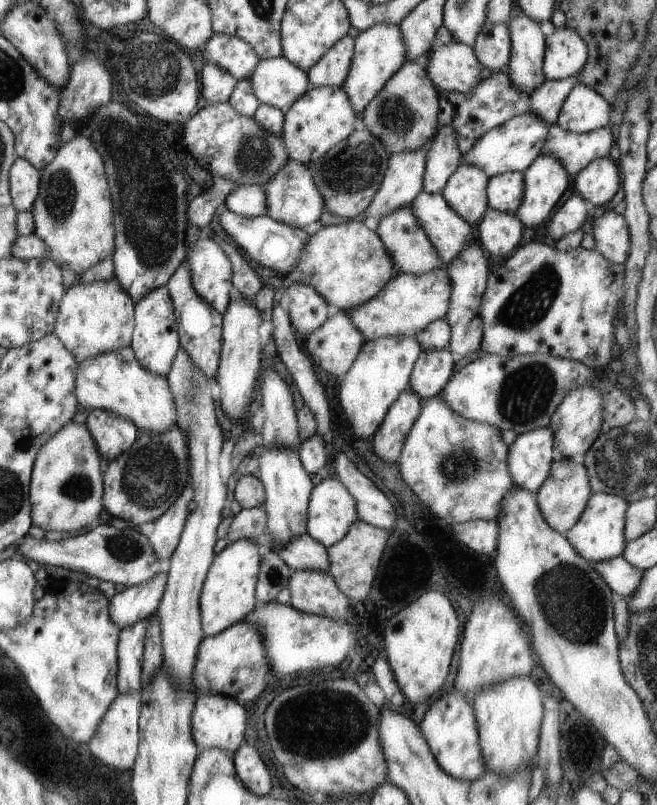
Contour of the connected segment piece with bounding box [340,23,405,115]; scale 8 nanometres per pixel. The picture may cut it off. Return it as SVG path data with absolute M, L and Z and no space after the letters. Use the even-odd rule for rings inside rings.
M379 23L361 31L354 38L353 56L341 90L348 96L353 110L361 115L369 101L383 88L383 85L405 62L405 47L397 25Z

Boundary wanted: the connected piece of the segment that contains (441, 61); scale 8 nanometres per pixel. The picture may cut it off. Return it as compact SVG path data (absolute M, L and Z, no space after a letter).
M453 40L431 48L423 59L427 76L439 91L462 93L471 90L483 68L470 46Z

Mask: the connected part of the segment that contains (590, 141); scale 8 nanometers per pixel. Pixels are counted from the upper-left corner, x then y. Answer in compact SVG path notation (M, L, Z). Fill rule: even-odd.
M554 122L547 131L547 136L540 148L540 154L557 159L564 166L568 176L574 177L588 162L608 154L609 147L615 142L611 138L609 129L610 126L605 125L586 133L572 133L571 131L559 128Z

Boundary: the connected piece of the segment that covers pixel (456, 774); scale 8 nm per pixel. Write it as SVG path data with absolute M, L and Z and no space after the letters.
M452 688L429 705L418 727L442 772L457 780L472 781L486 770L478 745L478 732L472 705L459 691Z

